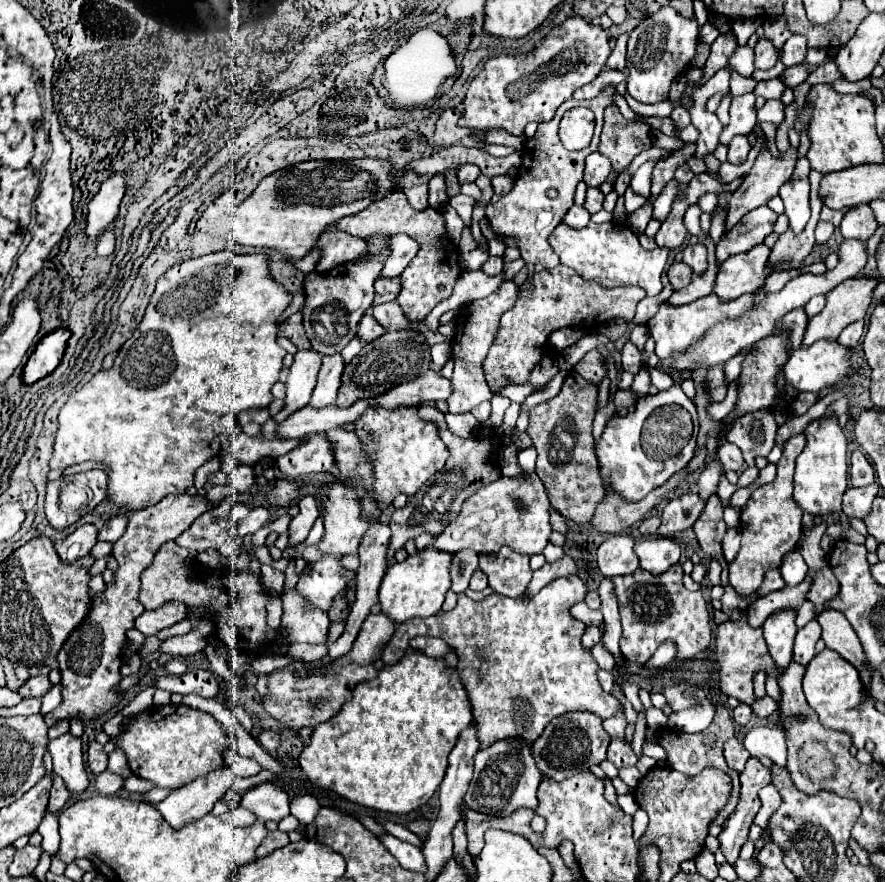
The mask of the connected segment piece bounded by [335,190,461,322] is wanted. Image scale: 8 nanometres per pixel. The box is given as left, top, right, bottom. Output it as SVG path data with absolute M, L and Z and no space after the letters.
M397 190L389 194L385 200L379 200L377 204L371 204L365 208L365 212L359 212L357 216L343 218L335 224L339 232L357 236L357 238L367 238L373 234L396 235L406 233L419 242L419 252L417 256L407 264L407 268L401 272L401 290L399 296L395 298L397 304L403 308L405 316L409 320L425 320L425 316L445 298L451 296L453 286L461 274L459 268L459 250L457 246L447 246L447 232L445 232L445 218L441 208L431 208L427 206L425 210L415 210L409 202L407 196Z

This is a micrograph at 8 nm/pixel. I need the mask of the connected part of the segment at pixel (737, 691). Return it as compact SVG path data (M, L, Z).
M747 614L741 620L727 620L715 630L715 662L719 664L719 690L725 696L735 696L745 704L753 704L753 674L777 670L773 668L773 660L769 660L769 650L763 638L763 628L751 628L747 622Z

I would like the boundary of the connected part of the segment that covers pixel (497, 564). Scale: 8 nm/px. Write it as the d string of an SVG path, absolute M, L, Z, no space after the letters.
M509 548L497 552L497 556L479 556L479 568L487 574L493 592L507 598L521 596L533 576L529 558L517 556Z

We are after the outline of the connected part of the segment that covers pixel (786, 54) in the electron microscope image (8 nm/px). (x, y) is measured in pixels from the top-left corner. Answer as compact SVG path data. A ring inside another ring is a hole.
M793 34L789 42L785 42L783 52L781 52L781 60L785 66L797 66L805 62L805 54L807 54L807 42L805 36L797 36Z

